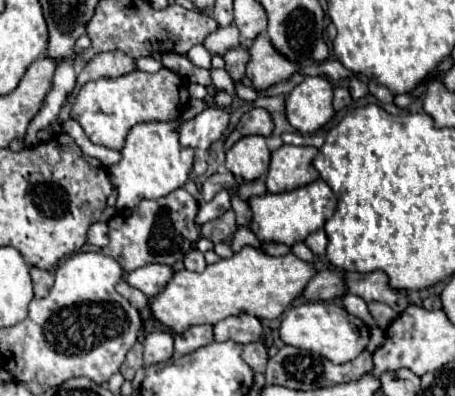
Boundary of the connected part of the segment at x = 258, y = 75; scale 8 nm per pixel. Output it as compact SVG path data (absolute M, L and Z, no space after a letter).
M261 33L251 43L251 61L247 63L247 79L251 79L255 91L265 91L277 83L289 81L293 73L299 71L299 65L291 59L285 59L273 43L269 43L267 33Z

